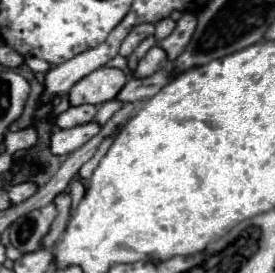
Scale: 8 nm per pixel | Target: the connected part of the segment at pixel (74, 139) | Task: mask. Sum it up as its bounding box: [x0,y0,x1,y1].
[50,121,100,155]

